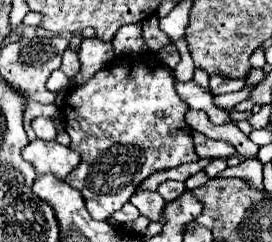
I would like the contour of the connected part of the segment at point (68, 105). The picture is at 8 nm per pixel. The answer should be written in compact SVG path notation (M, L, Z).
M153 54L119 56L113 62L115 64L107 64L87 84L71 90L65 104L61 104L61 116L67 120L65 130L71 136L69 148L81 154L81 164L71 172L67 184L83 194L87 210L95 220L107 220L115 210L129 202L135 188L153 172L199 160L193 150L191 128L183 122L189 106L177 96L171 72L161 68L159 62L155 64Z

